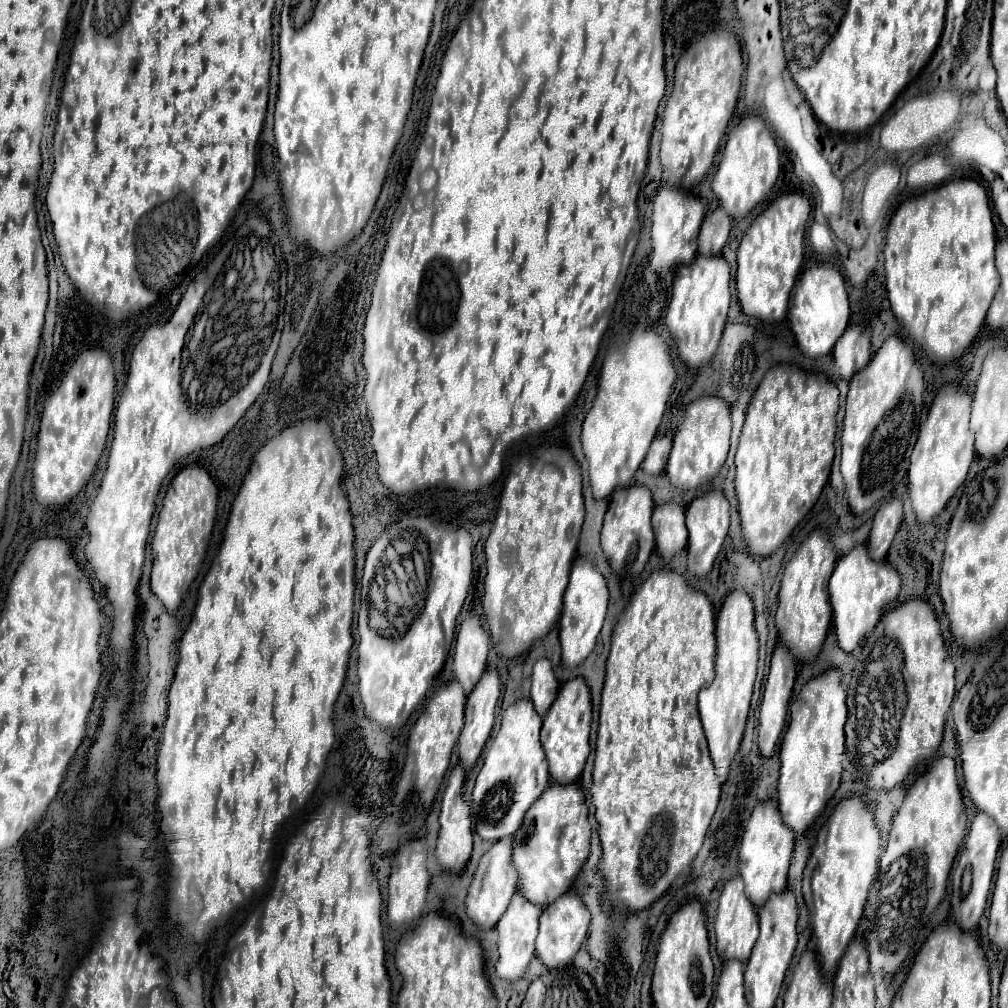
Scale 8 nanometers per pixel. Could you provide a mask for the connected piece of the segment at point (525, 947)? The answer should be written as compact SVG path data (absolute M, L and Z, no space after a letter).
M519 890L515 892L507 912L501 916L497 922L497 932L499 932L499 960L495 964L497 976L501 980L513 982L523 978L527 964L535 956L535 938L537 938L537 928L539 928L539 914L541 908L537 904L531 904Z

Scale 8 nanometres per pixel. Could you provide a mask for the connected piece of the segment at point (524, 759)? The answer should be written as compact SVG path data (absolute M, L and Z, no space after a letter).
M517 700L503 712L501 728L485 752L485 762L473 790L475 830L483 840L493 842L503 836L513 836L529 806L549 786L547 760L539 740L541 724L543 718L535 712L531 700Z

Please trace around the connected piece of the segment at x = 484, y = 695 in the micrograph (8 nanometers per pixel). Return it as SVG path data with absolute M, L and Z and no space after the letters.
M487 668L479 684L467 698L465 726L459 736L459 762L465 770L471 770L481 756L481 750L491 734L495 722L495 708L501 696L501 680L497 670Z

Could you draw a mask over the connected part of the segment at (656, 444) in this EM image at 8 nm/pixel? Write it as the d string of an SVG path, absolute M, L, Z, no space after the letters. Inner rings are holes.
M657 436L641 464L643 472L647 474L661 474L665 472L665 466L667 466L667 458L669 458L669 452L671 452L671 438L669 436Z

